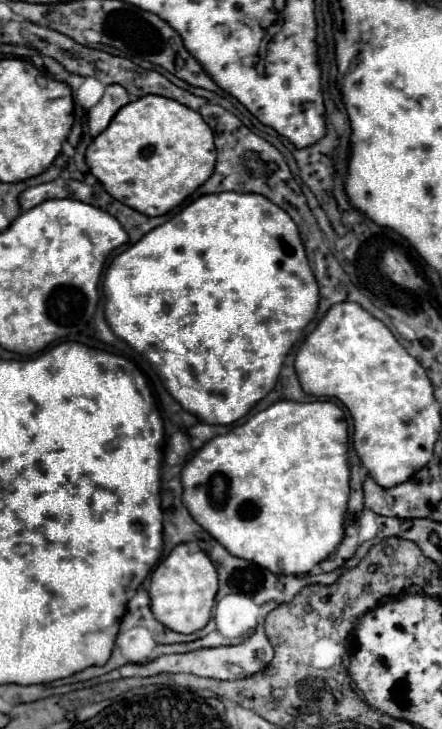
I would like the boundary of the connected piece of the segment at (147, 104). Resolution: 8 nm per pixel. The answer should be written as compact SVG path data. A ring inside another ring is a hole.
M161 95L139 97L119 109L115 121L111 121L111 125L93 139L85 153L91 173L103 183L107 193L111 193L111 197L117 201L123 201L127 207L133 207L149 217L169 213L181 205L197 187L201 187L215 169L215 157L217 151L213 145L213 131L201 119L201 115Z

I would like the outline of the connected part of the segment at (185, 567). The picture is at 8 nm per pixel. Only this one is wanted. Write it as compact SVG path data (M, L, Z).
M177 545L151 573L151 611L159 623L177 633L195 633L211 619L211 607L217 593L217 571L203 551L193 551L189 545Z

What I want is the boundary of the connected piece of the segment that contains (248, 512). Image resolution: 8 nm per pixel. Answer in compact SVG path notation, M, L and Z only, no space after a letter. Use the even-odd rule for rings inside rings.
M281 399L273 403L271 407L251 415L243 425L237 425L225 435L217 435L211 441L207 441L183 467L181 471L181 485L183 485L183 505L189 509L191 517L213 537L217 539L231 555L253 561L261 565L263 569L275 573L275 575L301 575L309 573L317 563L325 561L343 541L345 537L345 513L347 513L347 501L349 501L349 437L347 437L347 421L341 407L337 407L331 401L289 401Z

